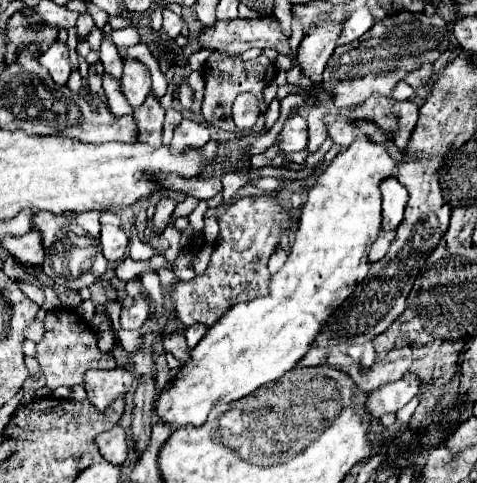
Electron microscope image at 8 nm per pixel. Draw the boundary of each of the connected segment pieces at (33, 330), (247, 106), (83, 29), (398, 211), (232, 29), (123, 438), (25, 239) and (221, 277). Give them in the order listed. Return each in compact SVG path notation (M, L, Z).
M37 319L33 321L33 325L31 325L29 329L25 329L25 337L34 343L39 343L39 341L42 340L43 333L45 333L45 331L43 331L43 323L39 323Z
M241 93L233 103L233 119L239 129L249 131L259 119L259 99L253 93Z
M83 13L83 15L79 15L79 19L77 19L77 33L79 33L79 37L85 37L85 35L89 35L91 33L91 29L95 27L95 23L93 23L93 17L89 15L89 13Z
M395 177L383 179L379 189L383 197L383 229L389 231L401 223L405 203L409 201L409 193L405 191L405 187L401 187L401 183Z
M271 15L263 19L233 19L233 21L217 21L213 27L205 27L199 35L203 47L227 51L231 55L239 55L251 47L271 47L277 53L287 55L293 65L299 65L297 57L291 55L289 37L281 31L281 21Z
M115 425L113 429L97 435L97 445L101 449L101 455L111 463L123 463L129 455L127 433L121 425Z
M37 229L29 231L23 237L7 237L3 241L3 249L15 255L21 263L41 265L45 259L45 249L41 245L41 233Z
M251 195L241 197L227 207L219 217L219 247L215 247L207 271L195 279L175 283L171 299L177 311L179 321L185 327L203 323L211 327L233 303L249 301L261 295L267 295L267 283L271 273L267 271L269 253L279 247L279 233L291 229L293 219L283 207L269 195Z

